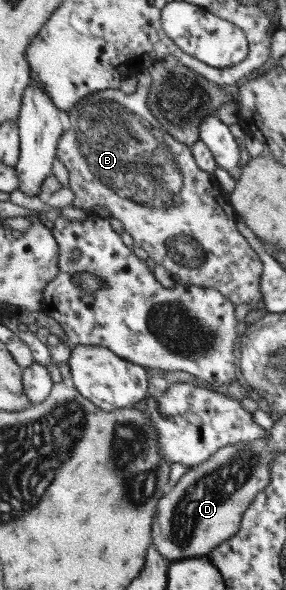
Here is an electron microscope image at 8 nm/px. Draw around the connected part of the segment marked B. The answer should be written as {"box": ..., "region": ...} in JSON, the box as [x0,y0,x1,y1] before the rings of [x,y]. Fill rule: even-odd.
{"box":[57,69,265,307],"region":[[[147,69],[147,72],[140,74],[140,88],[138,88],[138,92],[126,94],[126,92],[118,88],[96,92],[94,95],[86,96],[74,107],[72,112],[68,112],[65,115],[67,127],[59,141],[57,158],[64,164],[66,170],[68,170],[70,187],[74,193],[72,206],[91,213],[96,205],[106,207],[110,212],[110,217],[114,217],[122,222],[124,231],[132,237],[135,246],[144,249],[148,257],[152,258],[156,264],[160,264],[168,270],[174,281],[180,280],[185,284],[198,285],[206,290],[214,288],[222,292],[224,296],[230,297],[237,305],[249,304],[249,306],[254,307],[260,300],[264,300],[264,296],[262,296],[262,278],[265,272],[265,264],[257,251],[254,250],[253,246],[249,244],[249,241],[241,234],[240,219],[236,209],[232,206],[231,197],[218,185],[214,174],[202,170],[194,158],[191,145],[184,144],[159,125],[158,118],[154,116],[149,104],[150,87],[152,86],[153,76],[150,72],[148,74]]]}

